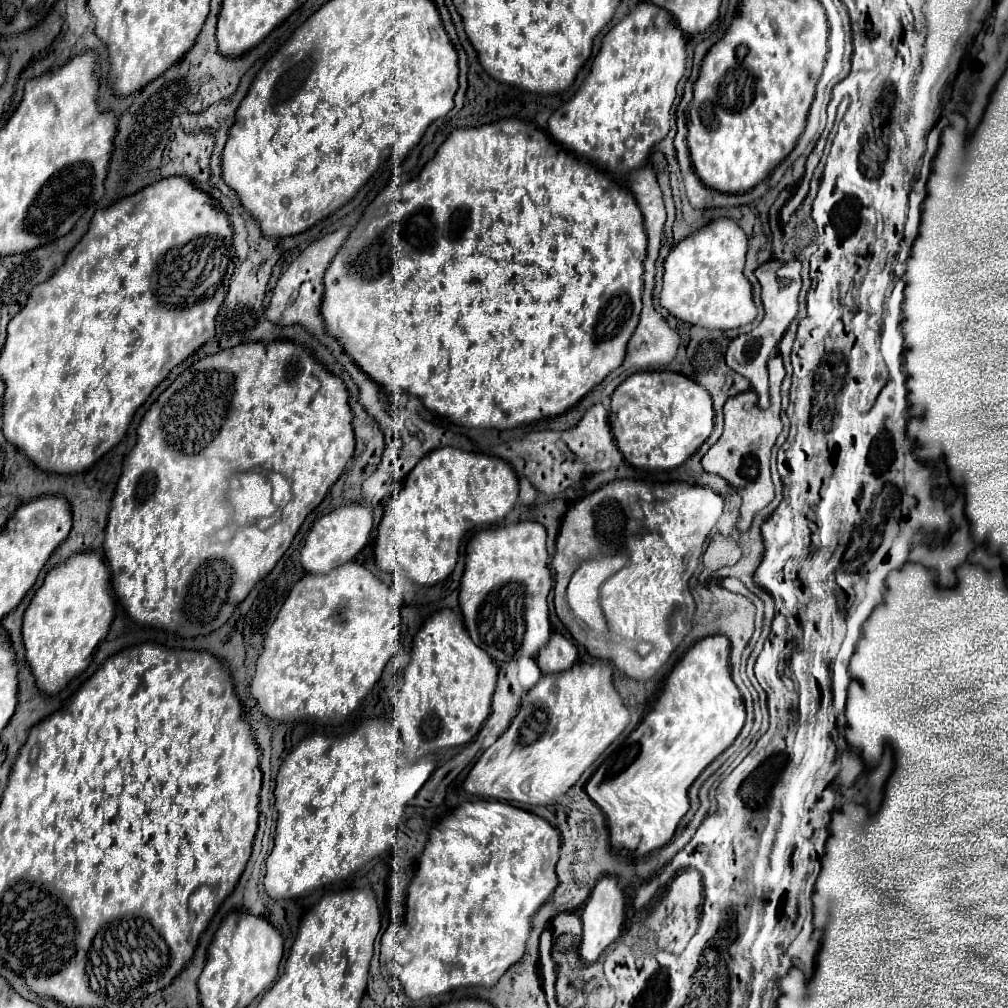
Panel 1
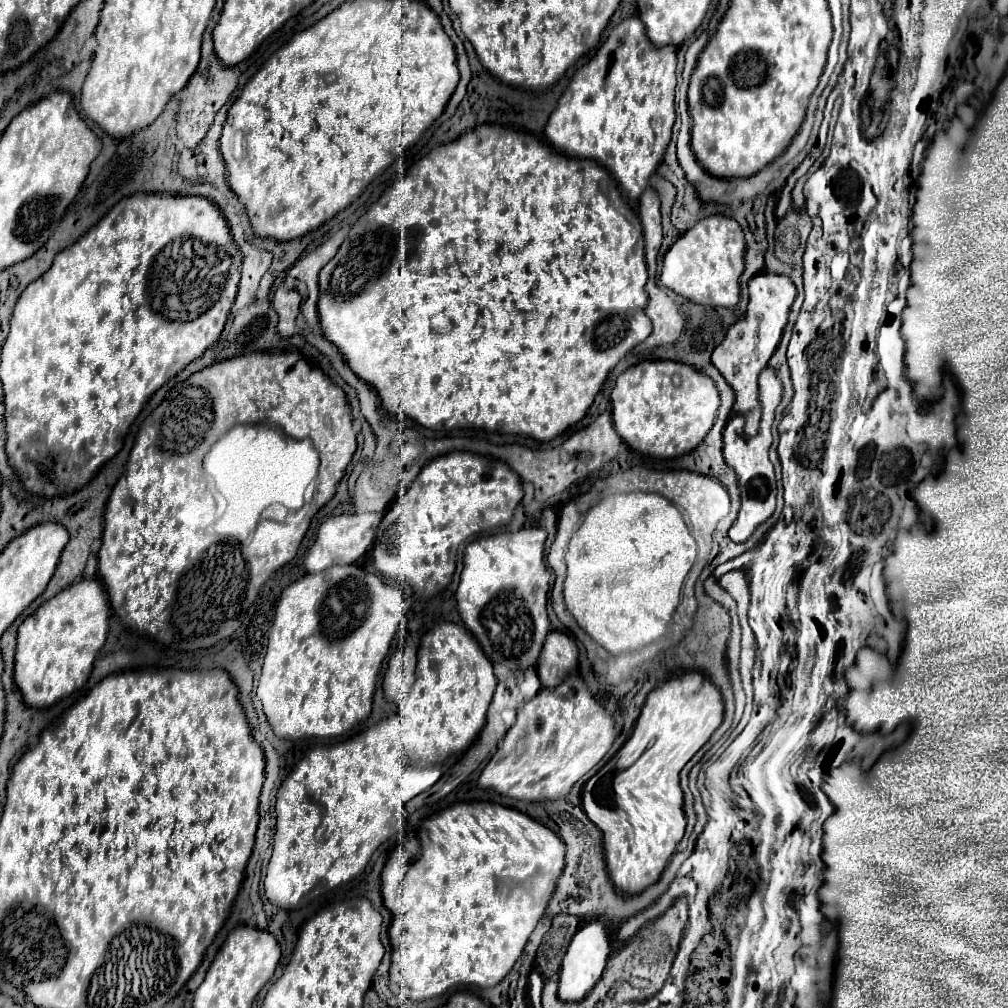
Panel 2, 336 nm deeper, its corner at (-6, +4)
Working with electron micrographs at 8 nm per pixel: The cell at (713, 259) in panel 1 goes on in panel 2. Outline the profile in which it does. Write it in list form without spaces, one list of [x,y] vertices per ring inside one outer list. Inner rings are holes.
[[[710,215],[688,229],[664,255],[662,285],[698,305],[732,309],[740,301],[740,275],[744,271],[746,243],[738,221]]]

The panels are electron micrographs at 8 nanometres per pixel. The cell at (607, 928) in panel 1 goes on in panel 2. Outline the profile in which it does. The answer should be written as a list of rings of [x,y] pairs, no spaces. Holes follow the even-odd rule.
[[[594,917],[590,919],[586,925],[582,925],[578,929],[578,933],[572,937],[570,941],[570,949],[566,951],[564,959],[562,959],[562,969],[560,969],[560,989],[558,989],[558,997],[562,1001],[580,1001],[588,995],[588,991],[596,985],[596,981],[600,979],[606,961],[610,957],[610,935],[608,935],[608,925],[604,919]]]

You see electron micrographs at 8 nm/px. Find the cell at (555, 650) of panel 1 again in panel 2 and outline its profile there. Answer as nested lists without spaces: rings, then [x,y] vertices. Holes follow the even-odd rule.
[[[560,631],[548,633],[540,659],[538,659],[538,677],[544,687],[558,687],[564,677],[578,665],[578,647],[576,643]]]

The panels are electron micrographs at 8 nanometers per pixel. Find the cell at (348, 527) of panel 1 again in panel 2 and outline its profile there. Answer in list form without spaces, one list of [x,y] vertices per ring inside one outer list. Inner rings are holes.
[[[344,513],[326,519],[316,535],[314,545],[306,553],[304,567],[308,573],[320,573],[332,565],[348,565],[360,559],[376,537],[376,529],[382,521],[382,513]]]

